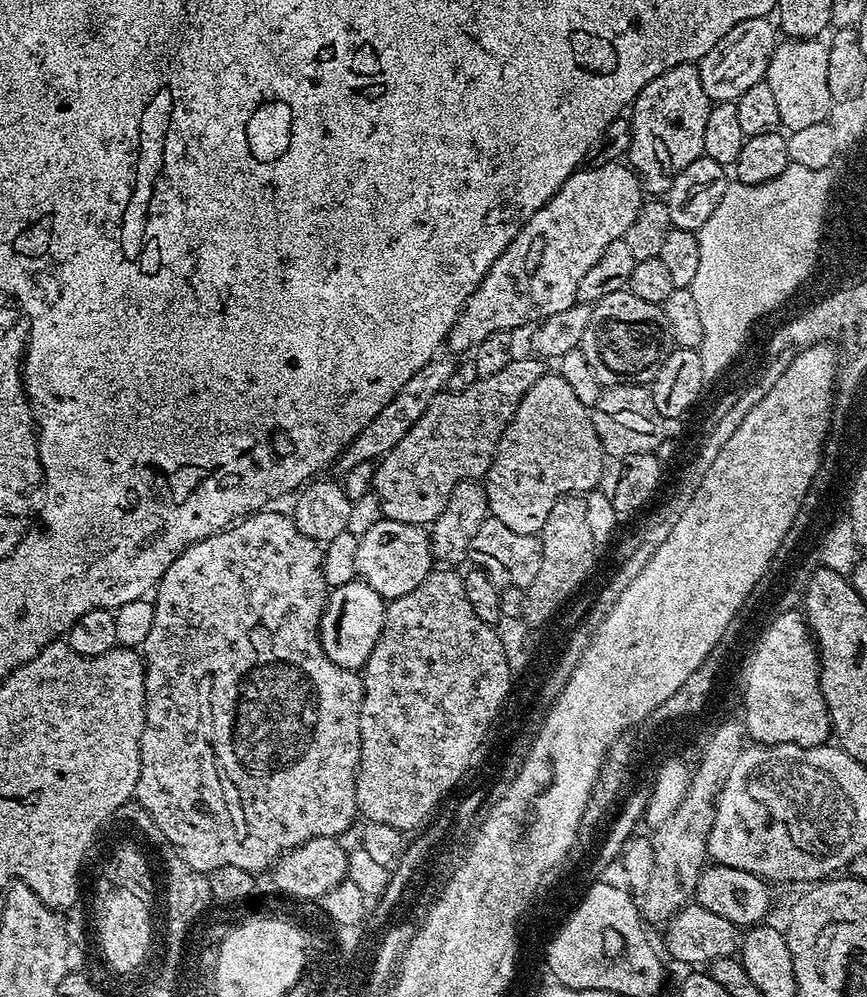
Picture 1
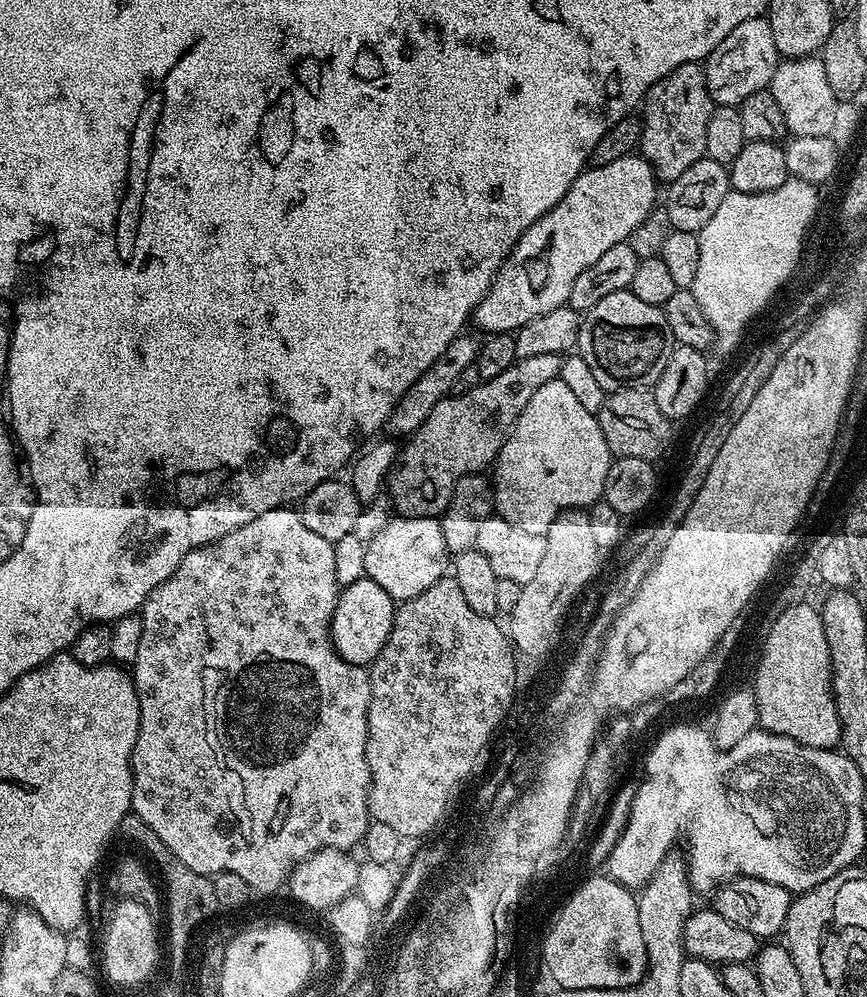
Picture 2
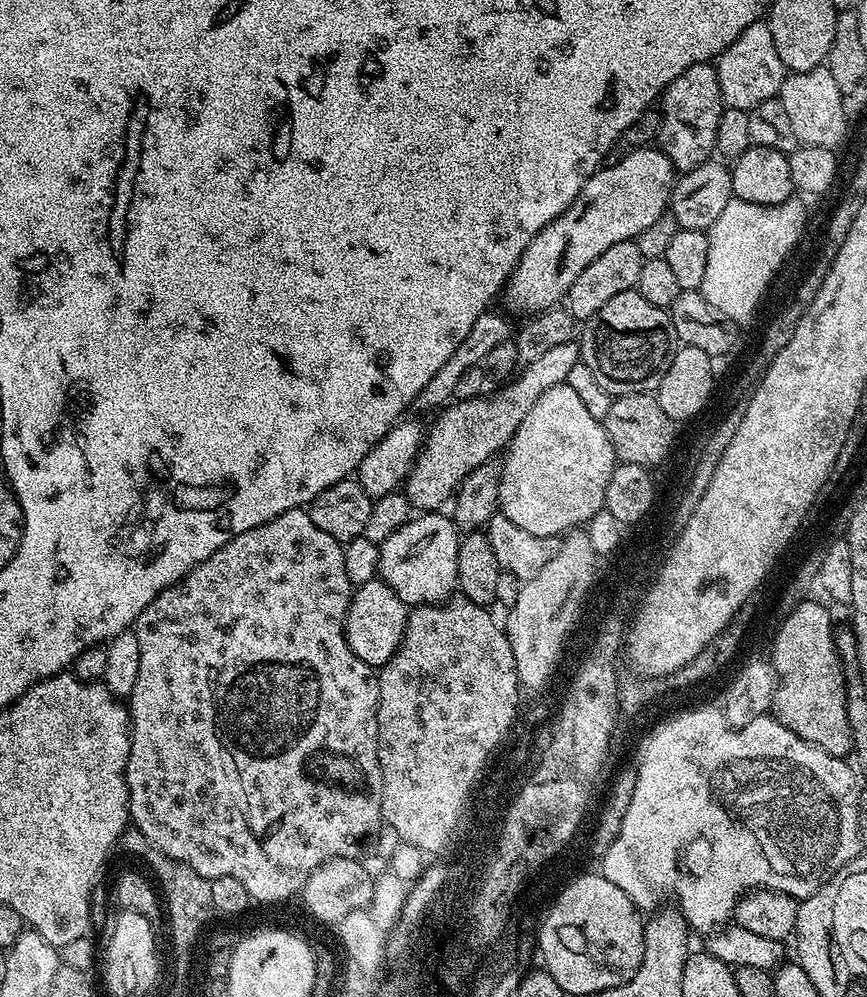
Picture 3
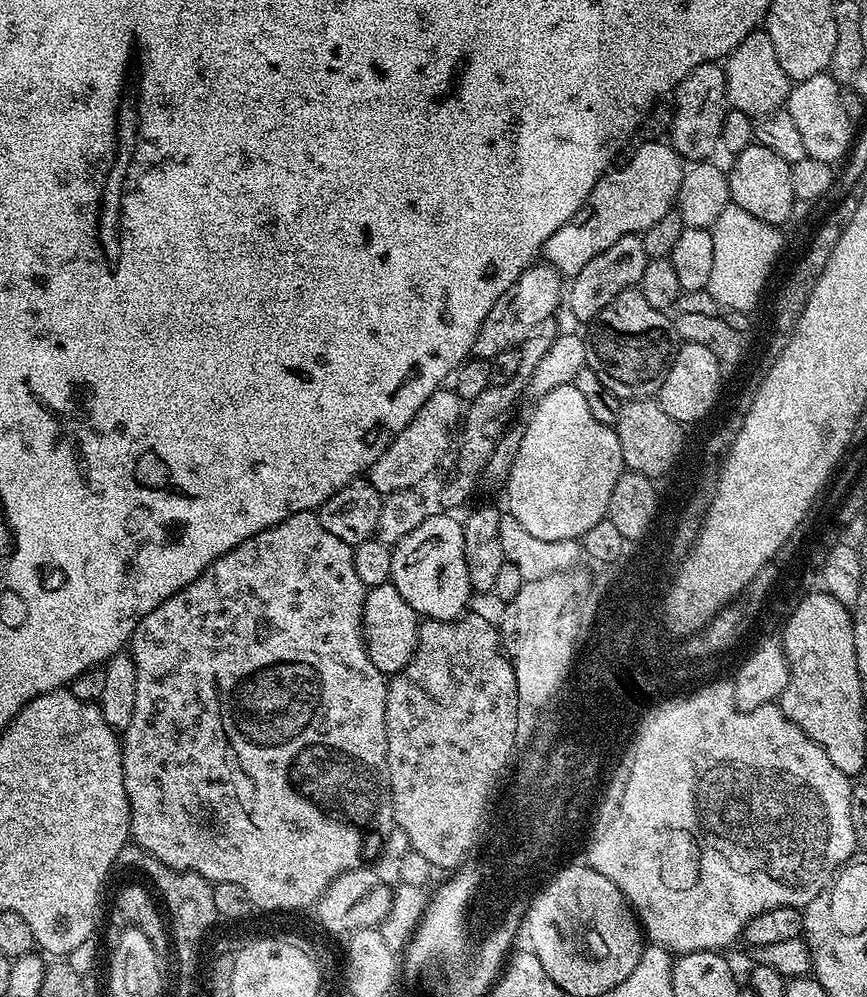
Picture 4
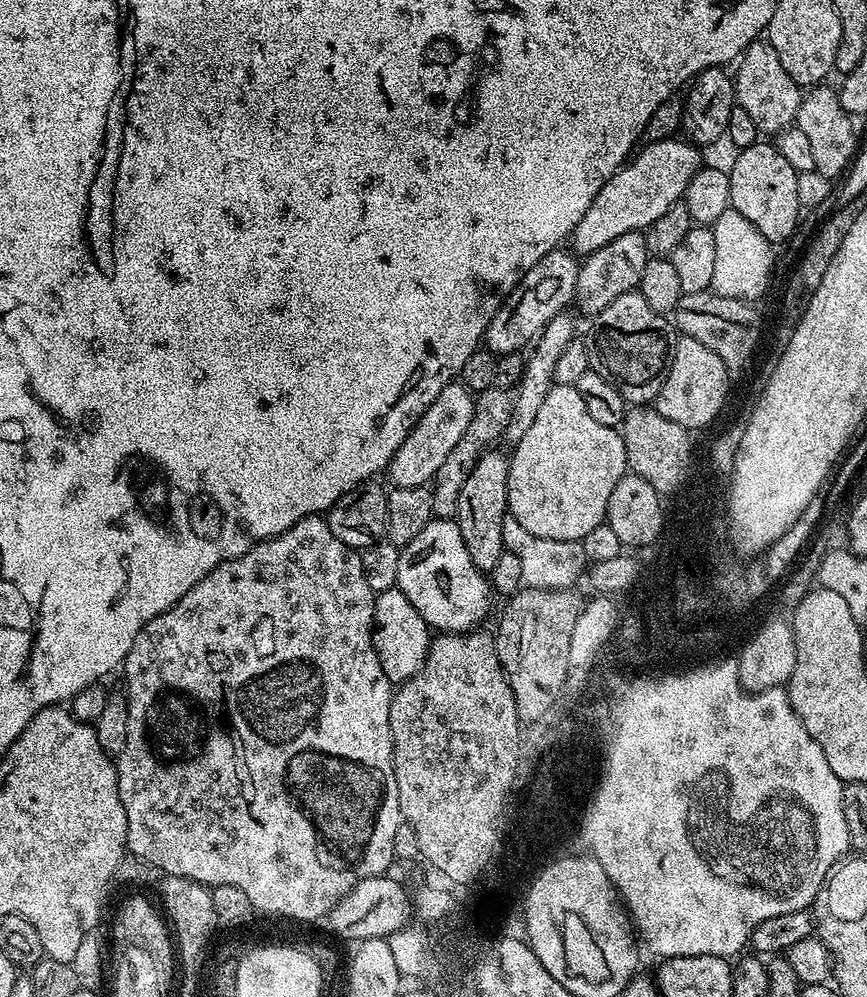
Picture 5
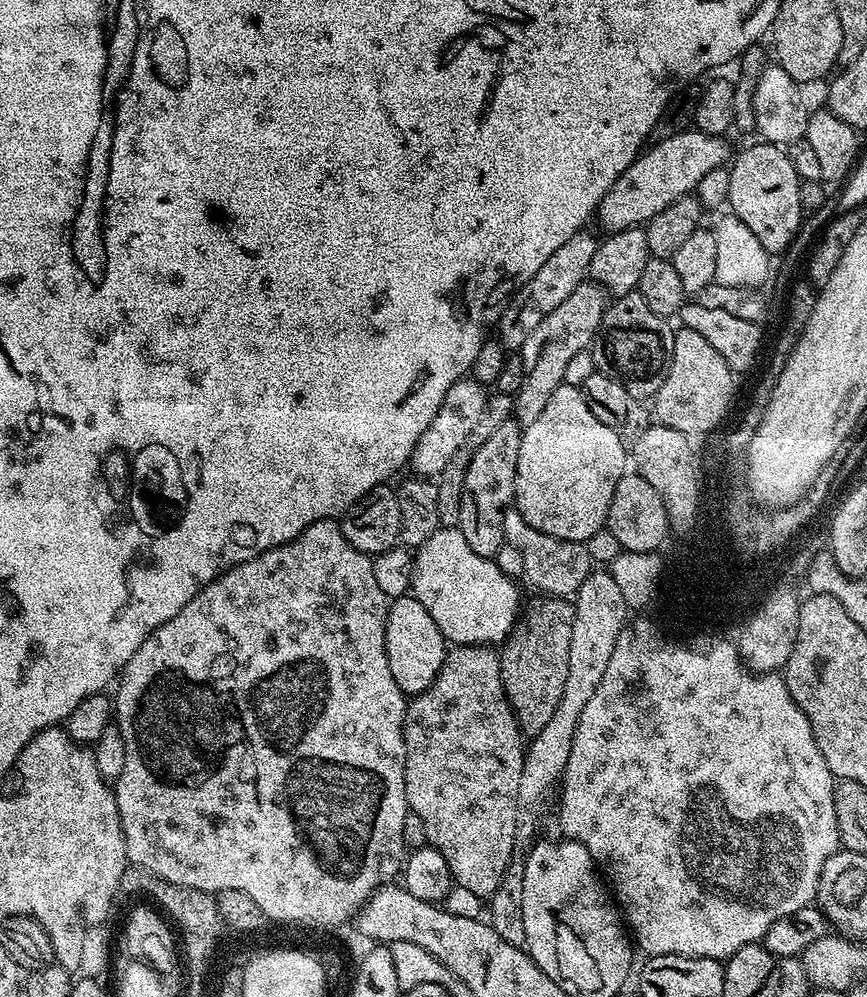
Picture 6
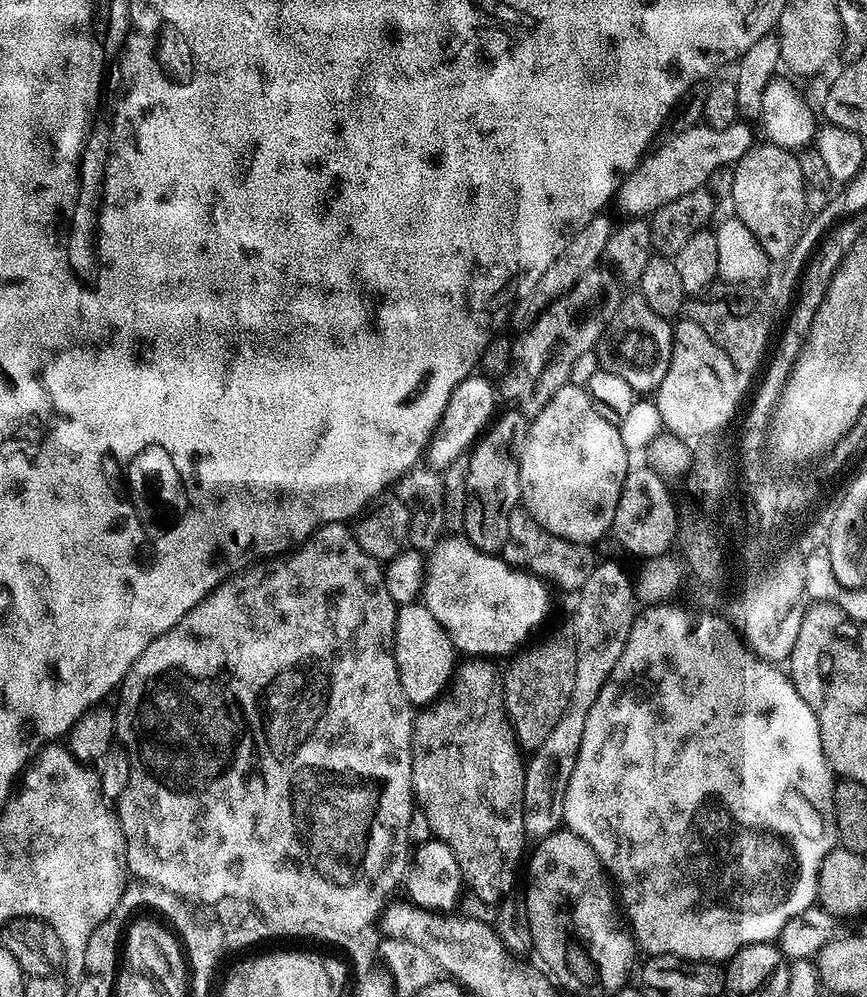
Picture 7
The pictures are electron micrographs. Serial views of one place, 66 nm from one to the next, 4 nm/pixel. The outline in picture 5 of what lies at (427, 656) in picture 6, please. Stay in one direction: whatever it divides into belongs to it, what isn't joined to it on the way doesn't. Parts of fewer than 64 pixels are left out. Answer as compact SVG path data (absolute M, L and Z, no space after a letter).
M393 587L376 593L372 641L378 654L378 662L382 662L382 670L393 686L399 686L414 678L414 674L418 674L418 670L423 666L428 656L430 629L422 614L414 610L410 598L406 598L400 588Z

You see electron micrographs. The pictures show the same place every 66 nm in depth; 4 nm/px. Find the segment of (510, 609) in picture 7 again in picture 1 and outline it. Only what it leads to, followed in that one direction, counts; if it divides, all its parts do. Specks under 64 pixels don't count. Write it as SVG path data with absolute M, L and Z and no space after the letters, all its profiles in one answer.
M381 519L366 530L357 542L356 576L378 590L385 602L410 594L422 578L434 571L432 542L429 533L421 525Z

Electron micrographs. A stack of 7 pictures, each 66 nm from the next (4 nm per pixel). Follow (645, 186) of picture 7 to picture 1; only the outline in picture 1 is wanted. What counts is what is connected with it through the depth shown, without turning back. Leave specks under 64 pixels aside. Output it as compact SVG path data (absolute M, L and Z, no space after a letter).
M617 162L597 168L581 167L573 172L571 178L554 194L554 198L547 200L542 210L538 210L525 222L510 246L506 246L494 266L490 266L474 294L470 294L450 330L446 341L447 351L452 354L471 353L482 342L482 338L490 338L490 334L512 332L527 324L535 325L548 316L577 304L578 281L586 275L590 266L594 266L594 262L598 262L598 258L602 258L602 253L606 246L610 246L610 242L624 239L634 218L638 218L638 210L644 205L645 199L640 179L627 163Z

